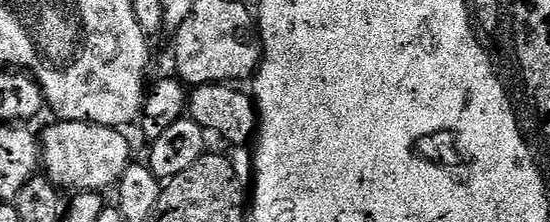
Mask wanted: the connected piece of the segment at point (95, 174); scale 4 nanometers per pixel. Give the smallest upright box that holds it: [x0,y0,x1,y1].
[39,119,133,194]

